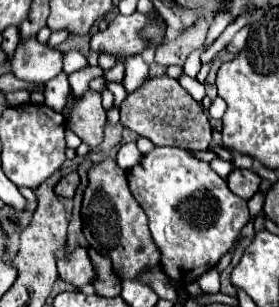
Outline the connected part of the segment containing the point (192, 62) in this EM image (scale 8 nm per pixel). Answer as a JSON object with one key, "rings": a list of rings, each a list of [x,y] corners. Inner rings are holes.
{"rings":[[[202,50],[192,52],[192,54],[188,56],[186,64],[184,64],[184,72],[186,72],[188,76],[192,76],[192,78],[196,78],[198,72],[200,72],[200,68],[202,68],[202,64],[200,64],[200,54],[202,54]]]}

